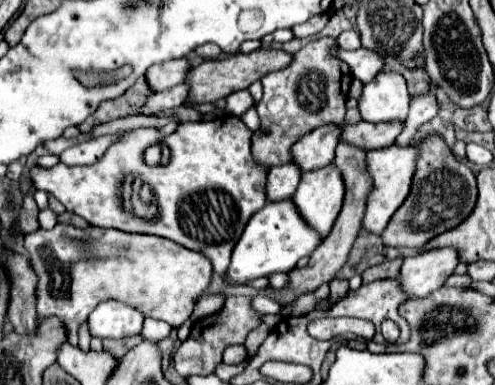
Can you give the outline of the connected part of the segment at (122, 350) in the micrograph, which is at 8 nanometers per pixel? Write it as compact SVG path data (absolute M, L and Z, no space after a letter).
M105 340L103 348L111 352L115 358L123 358L131 348L131 340Z

